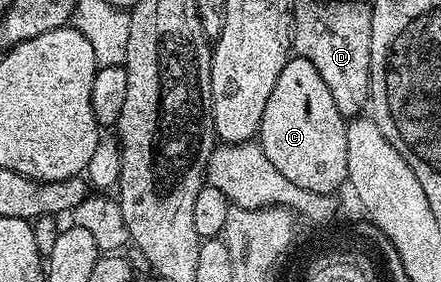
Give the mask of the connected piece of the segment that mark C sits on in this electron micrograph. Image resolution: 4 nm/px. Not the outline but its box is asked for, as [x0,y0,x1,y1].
[258,58,348,195]

